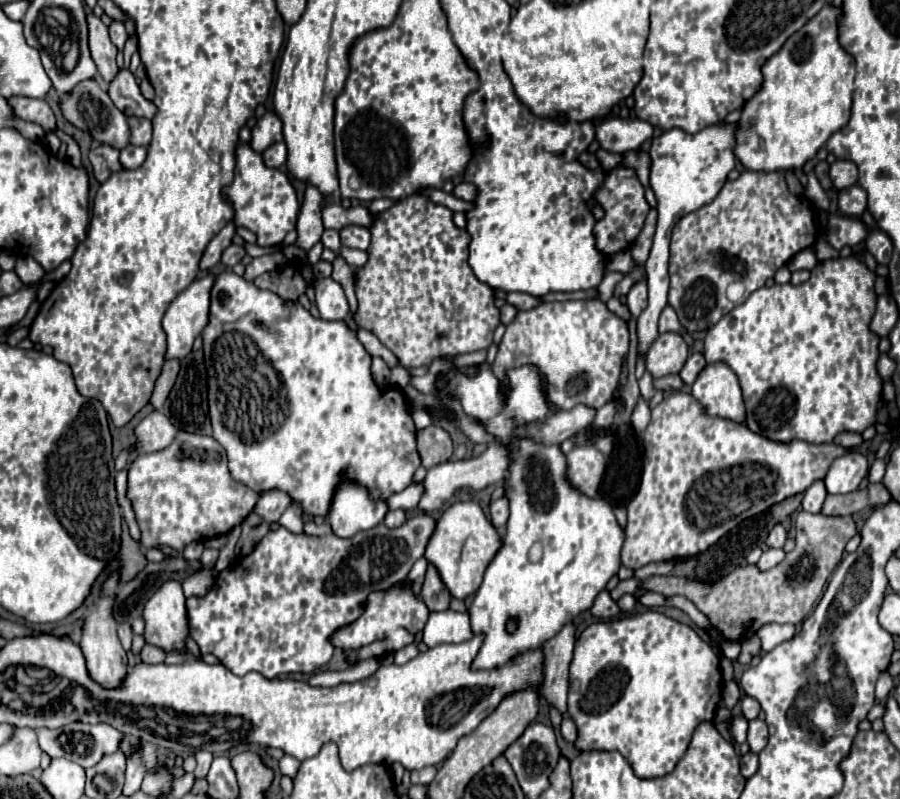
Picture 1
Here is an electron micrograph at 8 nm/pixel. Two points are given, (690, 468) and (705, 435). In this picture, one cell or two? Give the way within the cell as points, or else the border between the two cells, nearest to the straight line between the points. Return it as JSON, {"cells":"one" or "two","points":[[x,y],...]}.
{"cells":"one","points":[[690,448]]}

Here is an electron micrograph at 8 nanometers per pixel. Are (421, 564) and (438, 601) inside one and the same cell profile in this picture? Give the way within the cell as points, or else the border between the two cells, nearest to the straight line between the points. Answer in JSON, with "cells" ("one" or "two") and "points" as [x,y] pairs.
{"cells":"two","points":[[420,593],[425,579],[428,562]]}

